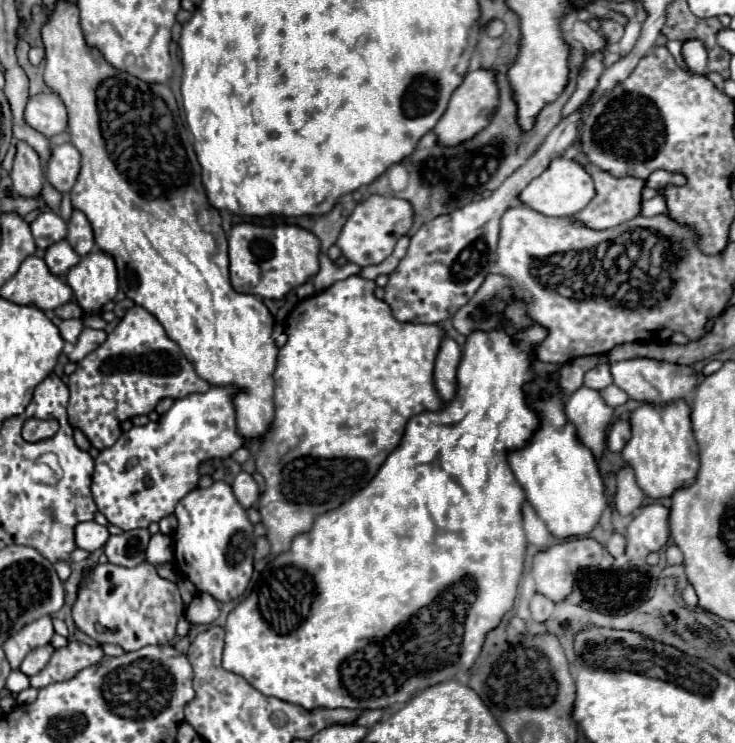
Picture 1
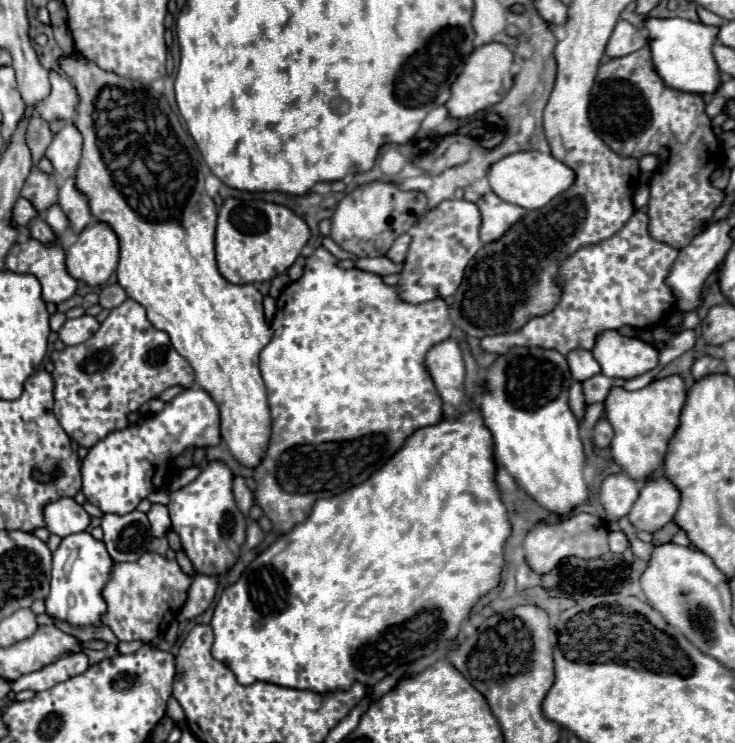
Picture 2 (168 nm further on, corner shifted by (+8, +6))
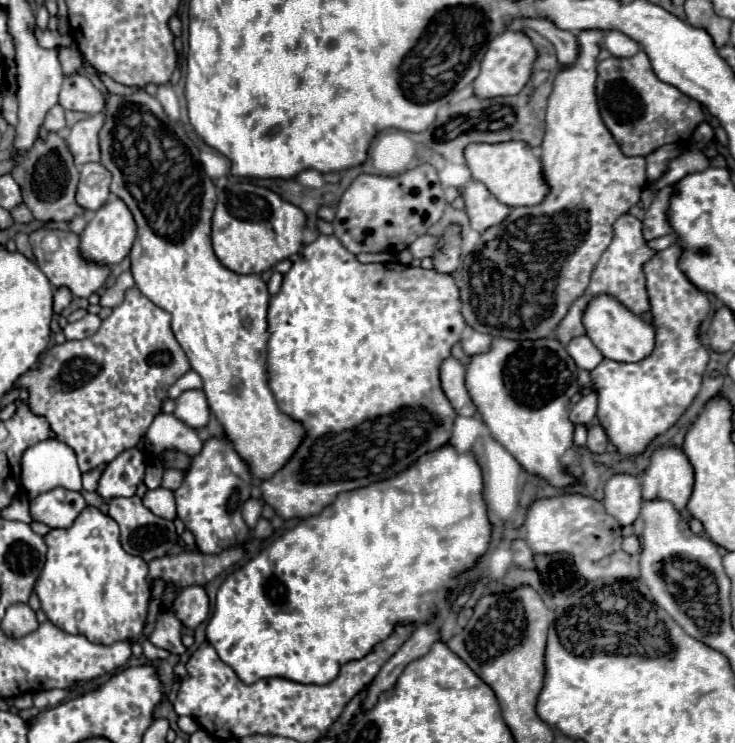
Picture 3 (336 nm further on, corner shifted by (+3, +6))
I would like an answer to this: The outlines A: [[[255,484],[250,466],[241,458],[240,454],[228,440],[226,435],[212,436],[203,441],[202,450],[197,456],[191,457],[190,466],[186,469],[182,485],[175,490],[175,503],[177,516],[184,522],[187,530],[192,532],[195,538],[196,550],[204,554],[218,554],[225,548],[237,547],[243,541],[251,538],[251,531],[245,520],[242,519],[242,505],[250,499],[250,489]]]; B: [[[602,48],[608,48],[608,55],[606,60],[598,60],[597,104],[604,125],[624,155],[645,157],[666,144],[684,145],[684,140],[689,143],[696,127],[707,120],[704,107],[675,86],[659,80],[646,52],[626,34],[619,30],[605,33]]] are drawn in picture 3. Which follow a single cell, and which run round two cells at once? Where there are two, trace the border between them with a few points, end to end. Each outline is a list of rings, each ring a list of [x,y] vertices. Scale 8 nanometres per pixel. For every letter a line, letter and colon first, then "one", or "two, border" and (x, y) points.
A: one
B: two, border (641, 49), (633, 55), (625, 57), (608, 55)

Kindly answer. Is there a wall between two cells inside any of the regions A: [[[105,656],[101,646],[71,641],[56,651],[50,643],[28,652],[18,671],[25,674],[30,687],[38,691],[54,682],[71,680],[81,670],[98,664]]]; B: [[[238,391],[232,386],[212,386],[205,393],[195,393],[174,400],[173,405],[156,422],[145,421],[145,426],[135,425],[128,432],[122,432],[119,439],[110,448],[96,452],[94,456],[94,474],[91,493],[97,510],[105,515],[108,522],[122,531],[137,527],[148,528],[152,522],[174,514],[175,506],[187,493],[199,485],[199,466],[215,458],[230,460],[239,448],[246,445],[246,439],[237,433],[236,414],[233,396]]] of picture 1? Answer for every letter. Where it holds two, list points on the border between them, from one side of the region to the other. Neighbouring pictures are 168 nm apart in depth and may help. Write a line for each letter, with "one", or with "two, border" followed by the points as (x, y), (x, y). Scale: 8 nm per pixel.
A: two, border (55, 650), (45, 665), (29, 678)
B: one

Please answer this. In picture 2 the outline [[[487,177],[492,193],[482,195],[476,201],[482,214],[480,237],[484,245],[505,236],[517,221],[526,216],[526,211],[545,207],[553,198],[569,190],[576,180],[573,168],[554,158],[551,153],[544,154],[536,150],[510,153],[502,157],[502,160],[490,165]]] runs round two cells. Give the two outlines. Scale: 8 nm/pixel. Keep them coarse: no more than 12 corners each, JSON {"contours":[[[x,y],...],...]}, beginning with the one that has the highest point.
{"contours":[[[551,153],[490,165],[494,195],[525,211],[569,190],[573,168]],[[494,193],[476,203],[484,245],[505,236],[526,216],[525,208]]]}

